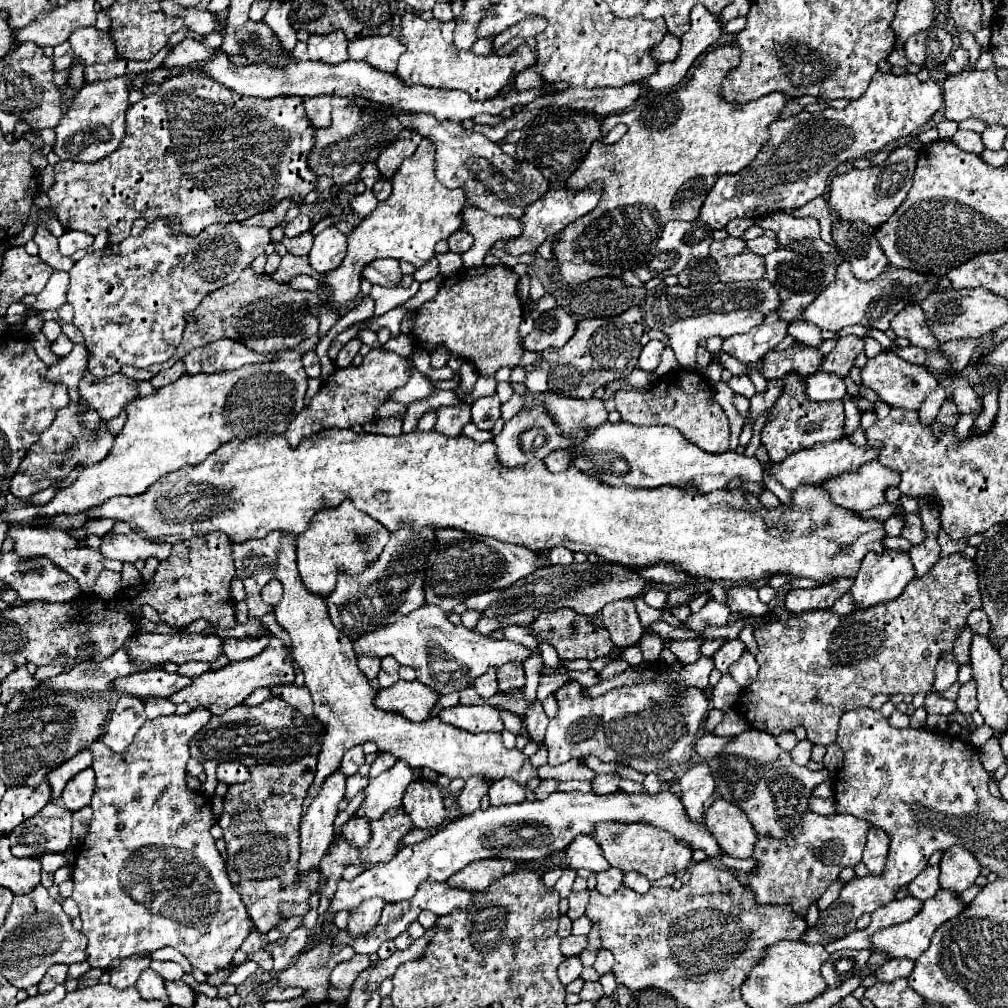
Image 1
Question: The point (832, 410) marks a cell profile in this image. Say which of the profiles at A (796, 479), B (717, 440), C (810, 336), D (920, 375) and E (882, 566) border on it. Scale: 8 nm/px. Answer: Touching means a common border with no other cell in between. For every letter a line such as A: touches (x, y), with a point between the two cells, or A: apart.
A: touches (805, 448)
B: apart
C: apart
D: apart
E: apart

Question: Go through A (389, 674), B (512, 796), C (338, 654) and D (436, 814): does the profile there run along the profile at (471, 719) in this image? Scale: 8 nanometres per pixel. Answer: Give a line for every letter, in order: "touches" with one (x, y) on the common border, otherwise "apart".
A: apart
B: apart
C: touches (467, 730)
D: apart

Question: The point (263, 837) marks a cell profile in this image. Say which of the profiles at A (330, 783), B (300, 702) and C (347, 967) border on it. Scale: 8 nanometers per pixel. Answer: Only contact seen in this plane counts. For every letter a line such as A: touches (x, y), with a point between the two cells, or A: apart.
A: touches (300, 849)
B: apart
C: apart

